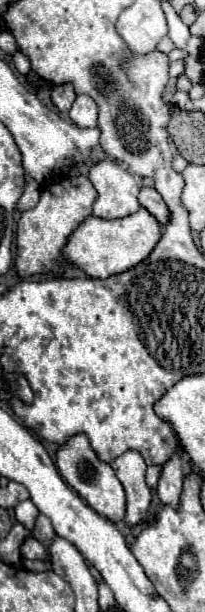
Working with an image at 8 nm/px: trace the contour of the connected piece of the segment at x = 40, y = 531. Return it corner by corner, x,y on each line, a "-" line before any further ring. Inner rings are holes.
38,515
36,517
36,525
34,525
34,537
48,549
52,545
52,541
56,539
56,533
52,529
52,523
46,515

